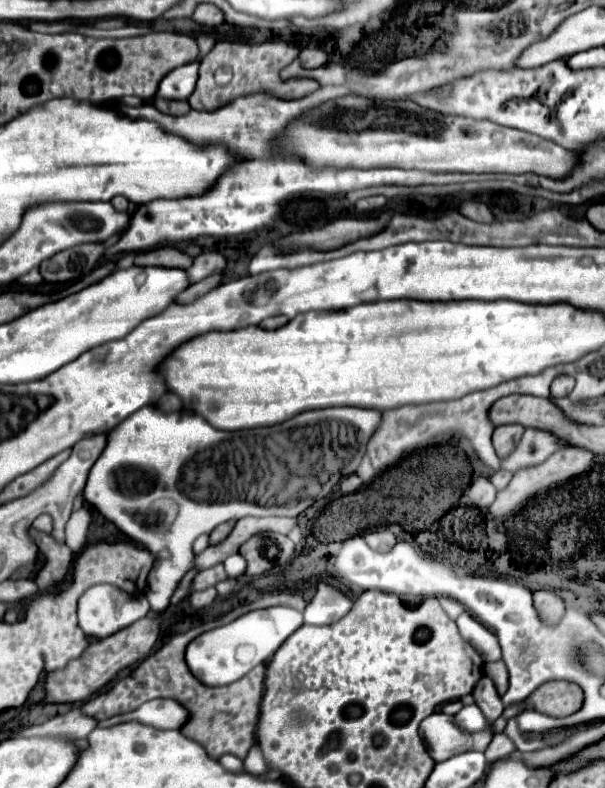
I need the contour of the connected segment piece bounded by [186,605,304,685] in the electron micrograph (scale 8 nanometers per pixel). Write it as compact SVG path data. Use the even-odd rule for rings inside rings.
M268 607L250 611L236 621L198 635L186 647L186 663L190 673L204 685L230 685L252 671L252 665L270 661L276 649L302 625L302 613L292 607Z

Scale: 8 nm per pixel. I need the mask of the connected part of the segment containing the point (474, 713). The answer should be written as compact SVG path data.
M466 705L462 707L454 717L454 723L464 731L484 731L488 725L488 719L482 715L478 705Z

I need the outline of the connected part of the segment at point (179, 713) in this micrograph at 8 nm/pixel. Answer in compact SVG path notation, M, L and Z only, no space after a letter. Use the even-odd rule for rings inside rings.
M152 699L140 705L136 711L110 717L106 727L124 723L124 721L140 721L158 729L180 729L188 720L189 713L178 702L172 699Z

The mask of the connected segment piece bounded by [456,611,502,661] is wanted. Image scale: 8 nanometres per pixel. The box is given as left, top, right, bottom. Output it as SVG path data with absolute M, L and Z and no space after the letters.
M462 613L456 619L460 635L478 651L482 653L484 661L498 661L502 657L500 643L492 631L488 631L482 623L478 623L470 613Z

